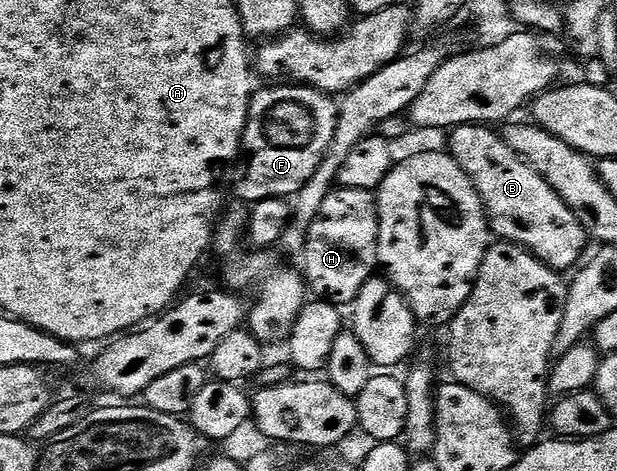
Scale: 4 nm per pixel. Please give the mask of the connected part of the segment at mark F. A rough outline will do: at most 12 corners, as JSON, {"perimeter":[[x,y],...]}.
{"perimeter":[[302,84],[253,91],[234,165],[248,206],[295,197],[338,104]]}

